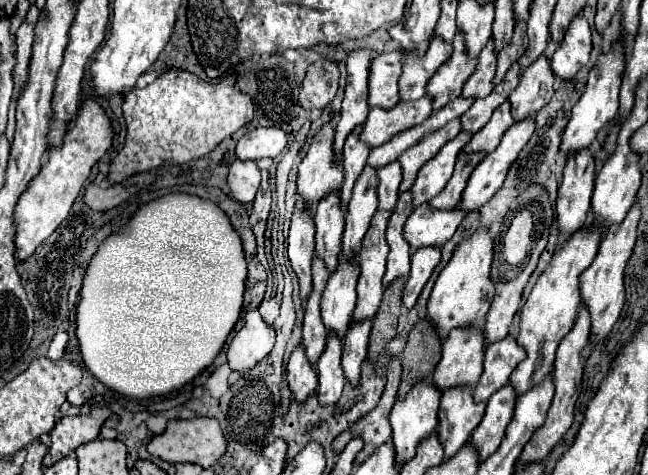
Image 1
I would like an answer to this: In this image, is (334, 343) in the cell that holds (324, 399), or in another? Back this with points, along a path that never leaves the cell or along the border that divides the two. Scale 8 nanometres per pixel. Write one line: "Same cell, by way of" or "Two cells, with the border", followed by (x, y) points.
Same cell, by way of (329, 396), (329, 382)

